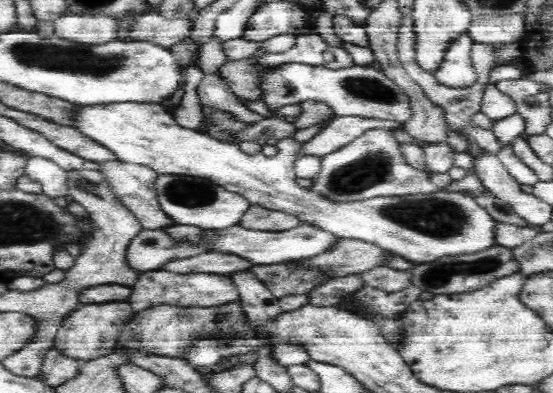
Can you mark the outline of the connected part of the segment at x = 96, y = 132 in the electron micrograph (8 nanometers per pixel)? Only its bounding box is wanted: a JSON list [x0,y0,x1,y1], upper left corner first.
[77,103,496,263]

